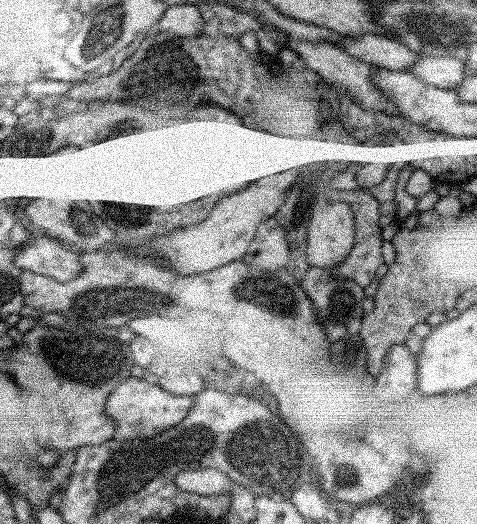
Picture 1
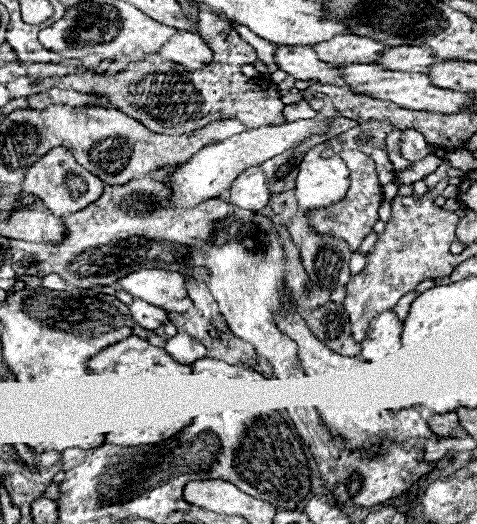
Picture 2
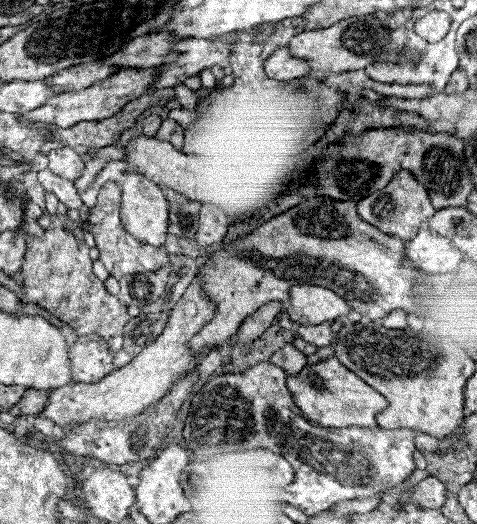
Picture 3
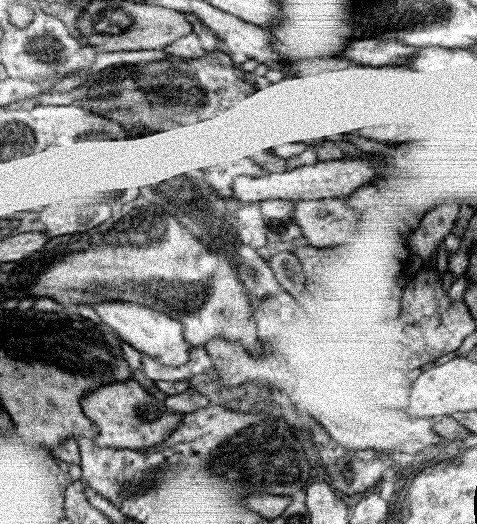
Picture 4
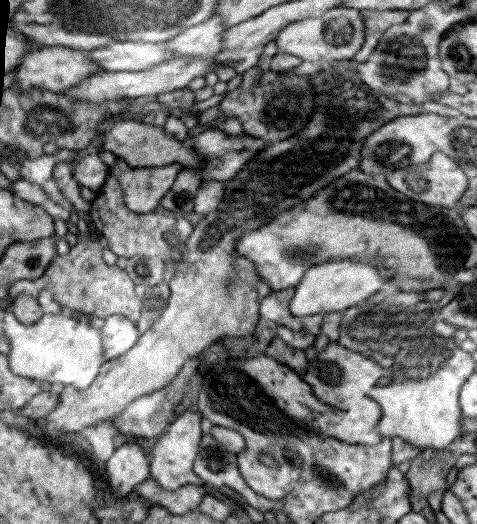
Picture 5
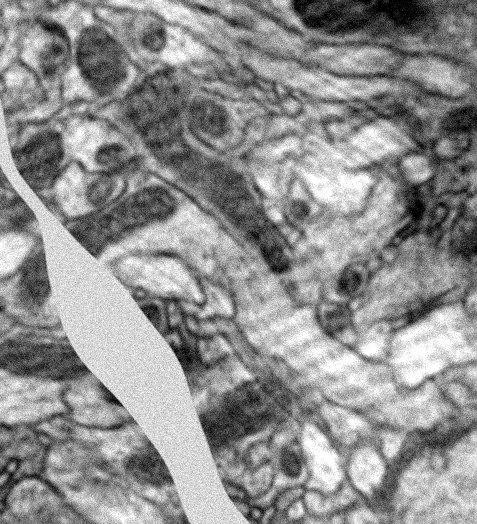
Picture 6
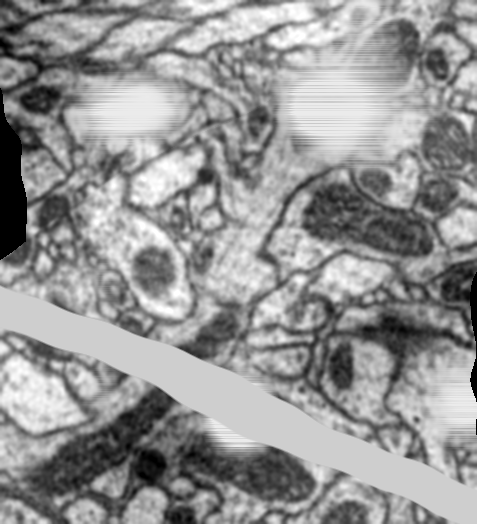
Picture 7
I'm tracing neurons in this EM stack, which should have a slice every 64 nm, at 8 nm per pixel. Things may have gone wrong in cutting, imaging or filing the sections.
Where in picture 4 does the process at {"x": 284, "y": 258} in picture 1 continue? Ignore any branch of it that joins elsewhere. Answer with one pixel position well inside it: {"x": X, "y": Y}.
{"x": 251, "y": 229}

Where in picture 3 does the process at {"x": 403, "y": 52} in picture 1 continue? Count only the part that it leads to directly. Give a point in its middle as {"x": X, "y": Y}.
{"x": 155, "y": 49}

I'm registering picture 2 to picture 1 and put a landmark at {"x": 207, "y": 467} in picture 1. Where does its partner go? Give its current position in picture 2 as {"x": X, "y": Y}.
{"x": 220, "y": 483}

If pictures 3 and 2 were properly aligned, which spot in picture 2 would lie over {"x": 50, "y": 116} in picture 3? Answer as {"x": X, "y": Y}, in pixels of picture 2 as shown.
{"x": 420, "y": 96}

